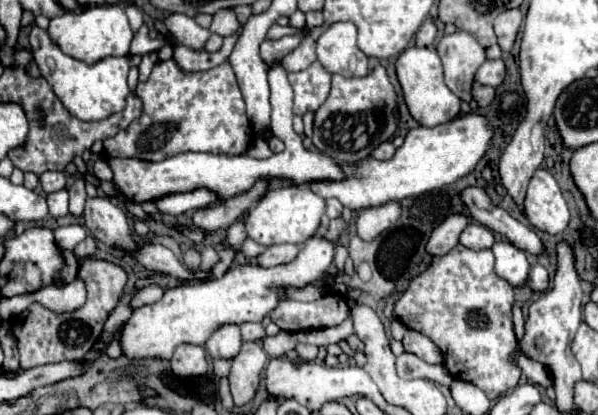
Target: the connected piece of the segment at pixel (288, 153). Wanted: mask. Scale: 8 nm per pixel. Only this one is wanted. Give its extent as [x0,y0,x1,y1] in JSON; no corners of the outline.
[107,62,347,202]

